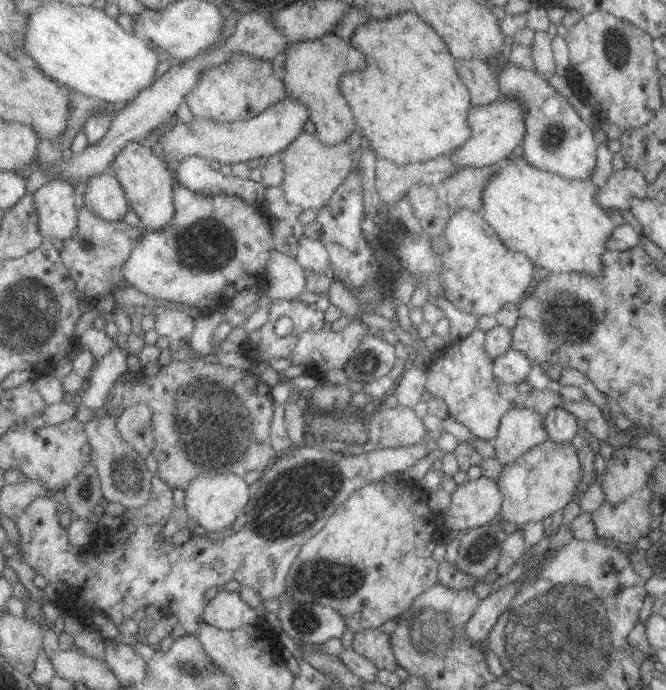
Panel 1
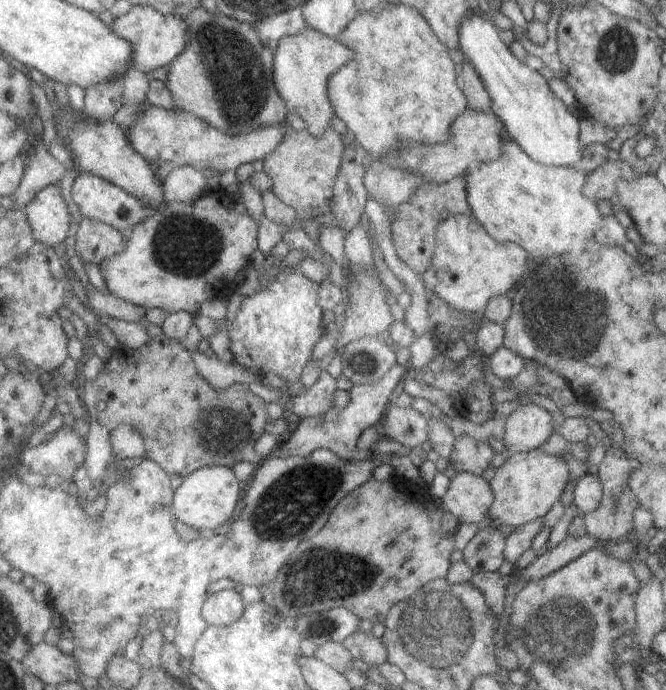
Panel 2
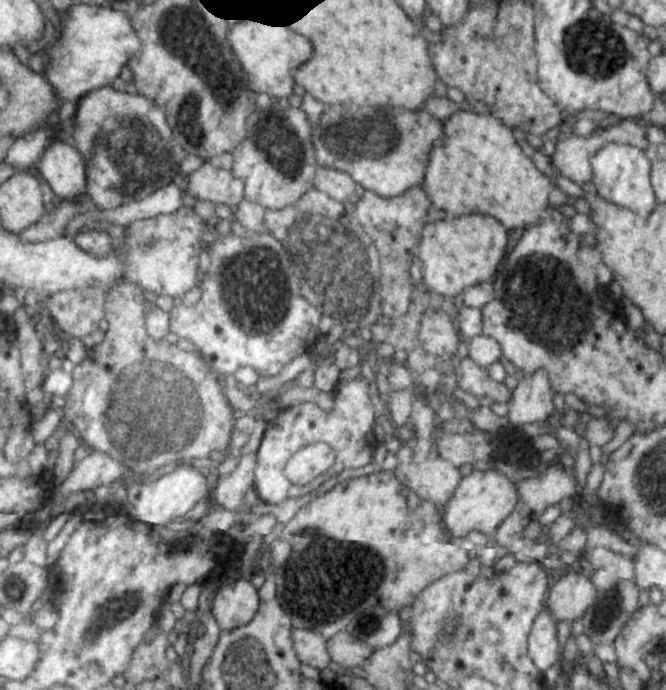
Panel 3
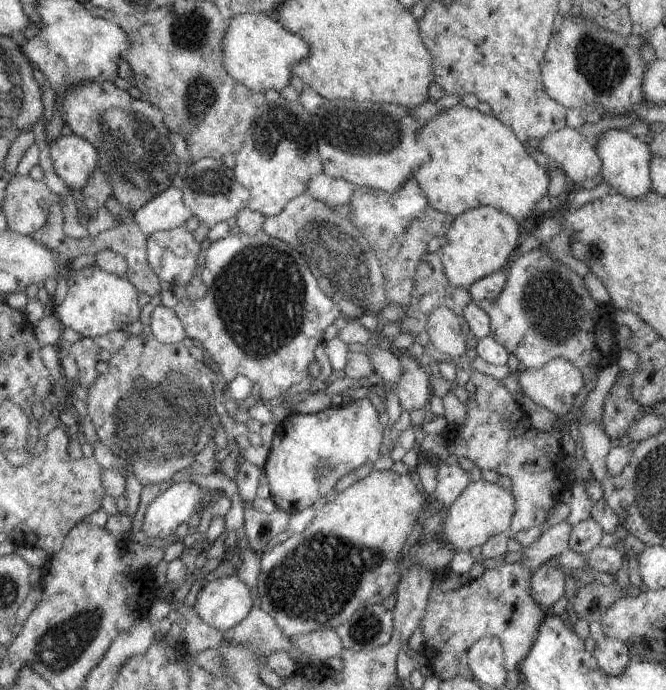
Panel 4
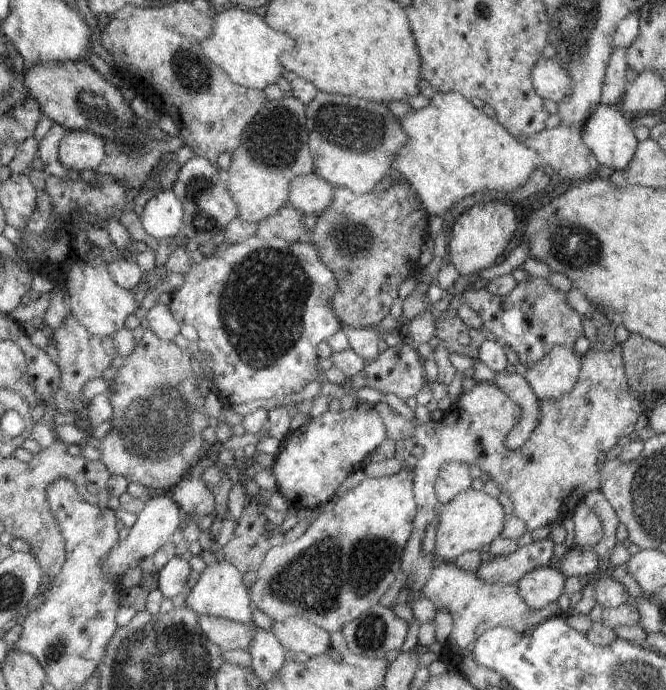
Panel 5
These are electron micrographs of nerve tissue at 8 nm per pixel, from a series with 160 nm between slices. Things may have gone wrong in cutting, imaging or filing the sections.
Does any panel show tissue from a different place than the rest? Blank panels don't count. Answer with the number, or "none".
none

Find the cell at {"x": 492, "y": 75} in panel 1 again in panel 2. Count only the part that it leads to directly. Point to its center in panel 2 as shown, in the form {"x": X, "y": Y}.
{"x": 468, "y": 81}

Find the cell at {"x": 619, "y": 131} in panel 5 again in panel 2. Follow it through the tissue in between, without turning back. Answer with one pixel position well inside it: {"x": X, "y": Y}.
{"x": 656, "y": 213}

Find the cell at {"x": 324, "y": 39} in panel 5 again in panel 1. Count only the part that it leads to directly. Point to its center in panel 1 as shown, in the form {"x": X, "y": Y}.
{"x": 410, "y": 105}

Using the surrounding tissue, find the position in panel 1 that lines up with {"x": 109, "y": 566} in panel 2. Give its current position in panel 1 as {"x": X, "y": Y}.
{"x": 109, "y": 566}

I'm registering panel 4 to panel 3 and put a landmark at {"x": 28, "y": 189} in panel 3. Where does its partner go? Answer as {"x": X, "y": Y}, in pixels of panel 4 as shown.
{"x": 39, "y": 190}

